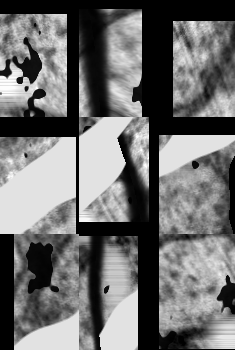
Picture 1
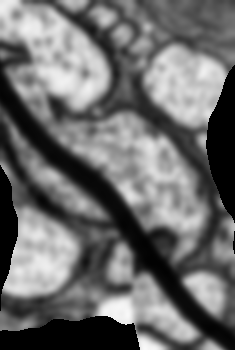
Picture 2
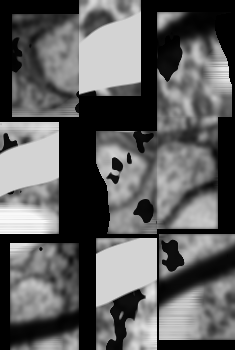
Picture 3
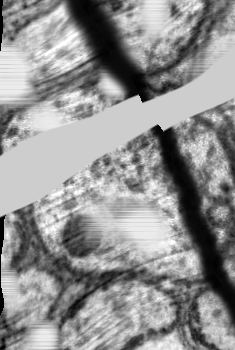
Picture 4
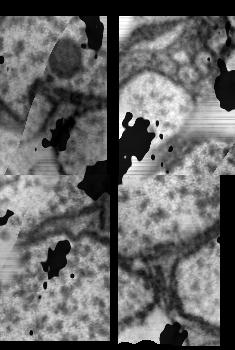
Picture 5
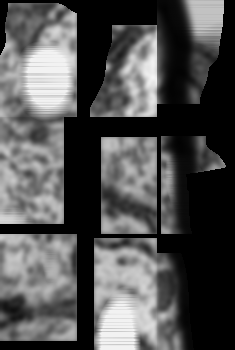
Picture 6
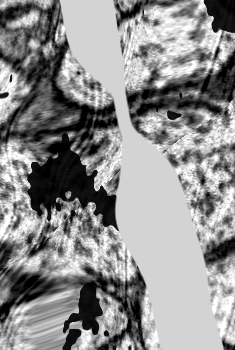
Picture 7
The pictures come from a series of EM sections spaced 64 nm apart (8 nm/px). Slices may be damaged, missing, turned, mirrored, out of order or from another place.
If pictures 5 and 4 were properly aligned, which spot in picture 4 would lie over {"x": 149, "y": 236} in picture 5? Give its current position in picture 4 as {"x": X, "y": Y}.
{"x": 178, "y": 262}

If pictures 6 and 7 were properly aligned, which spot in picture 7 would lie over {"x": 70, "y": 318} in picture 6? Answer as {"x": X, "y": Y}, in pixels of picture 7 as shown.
{"x": 29, "y": 301}

